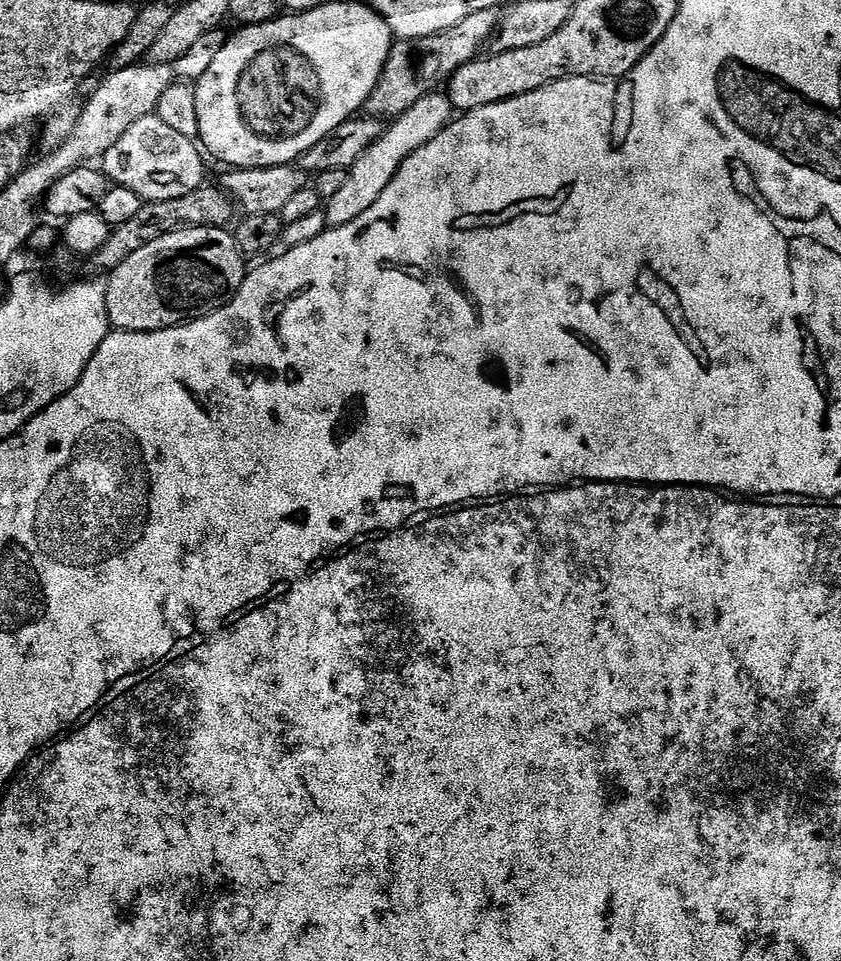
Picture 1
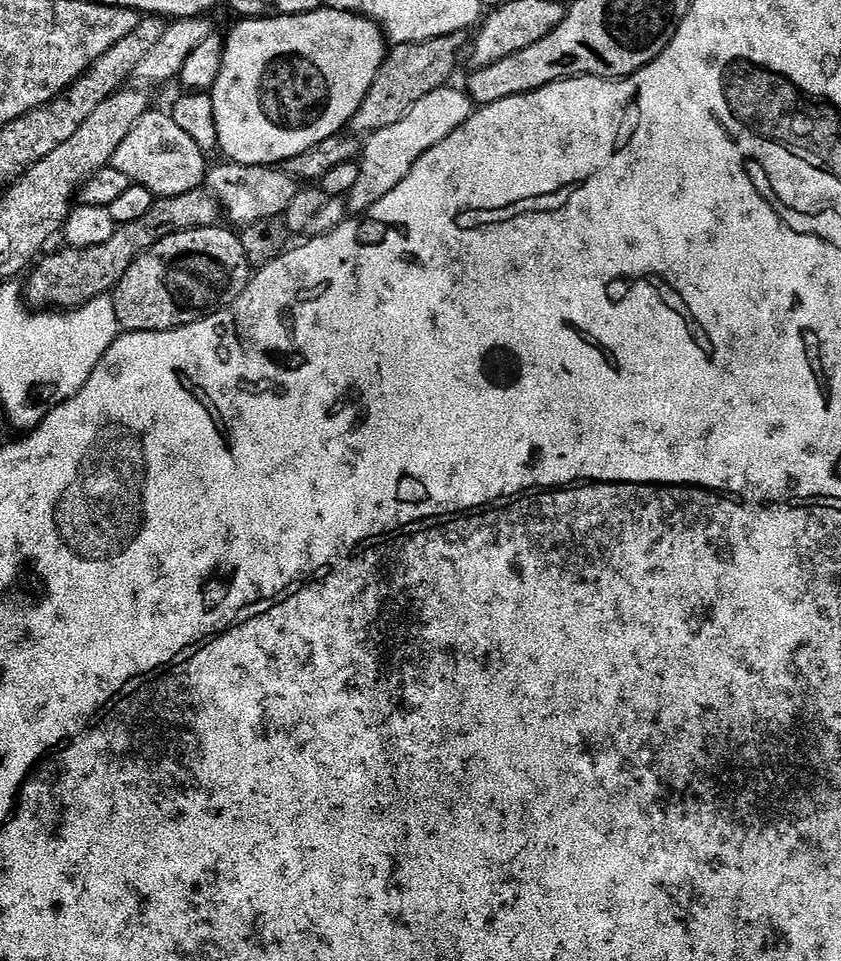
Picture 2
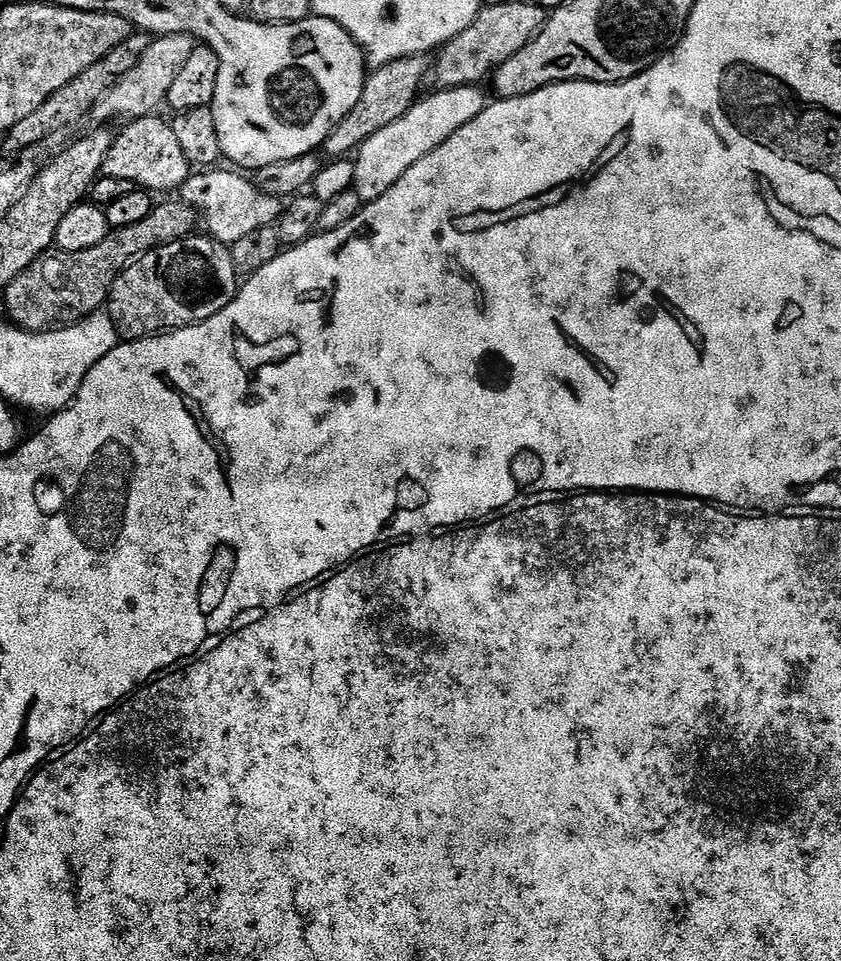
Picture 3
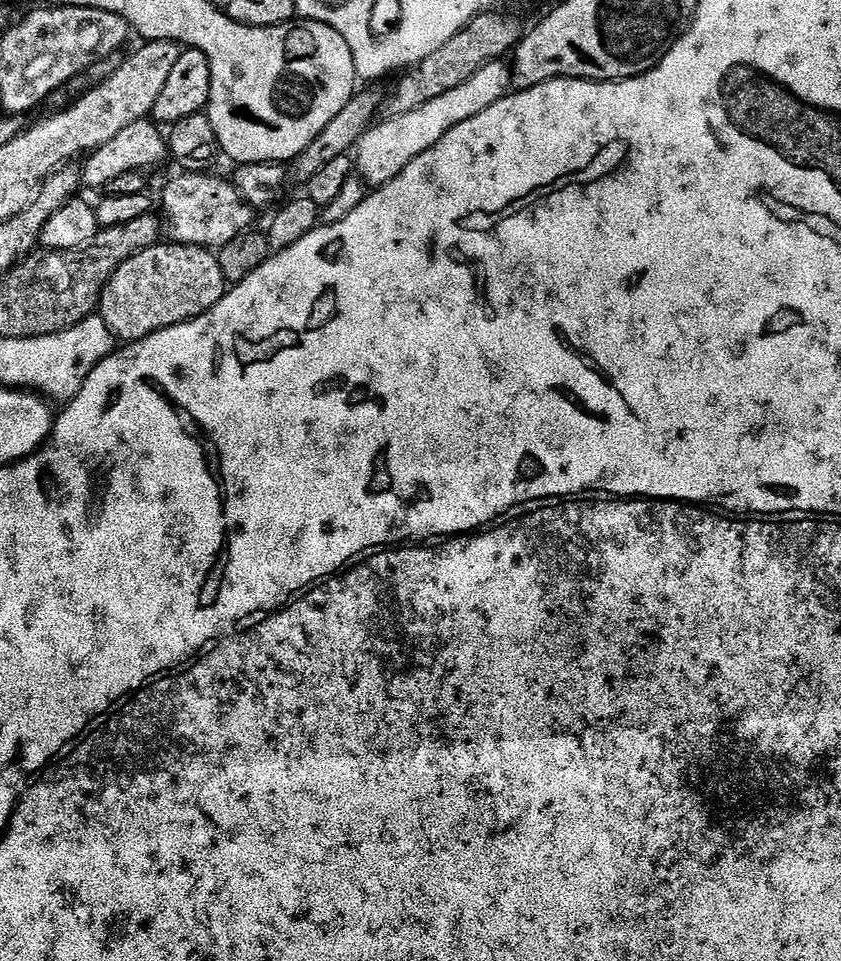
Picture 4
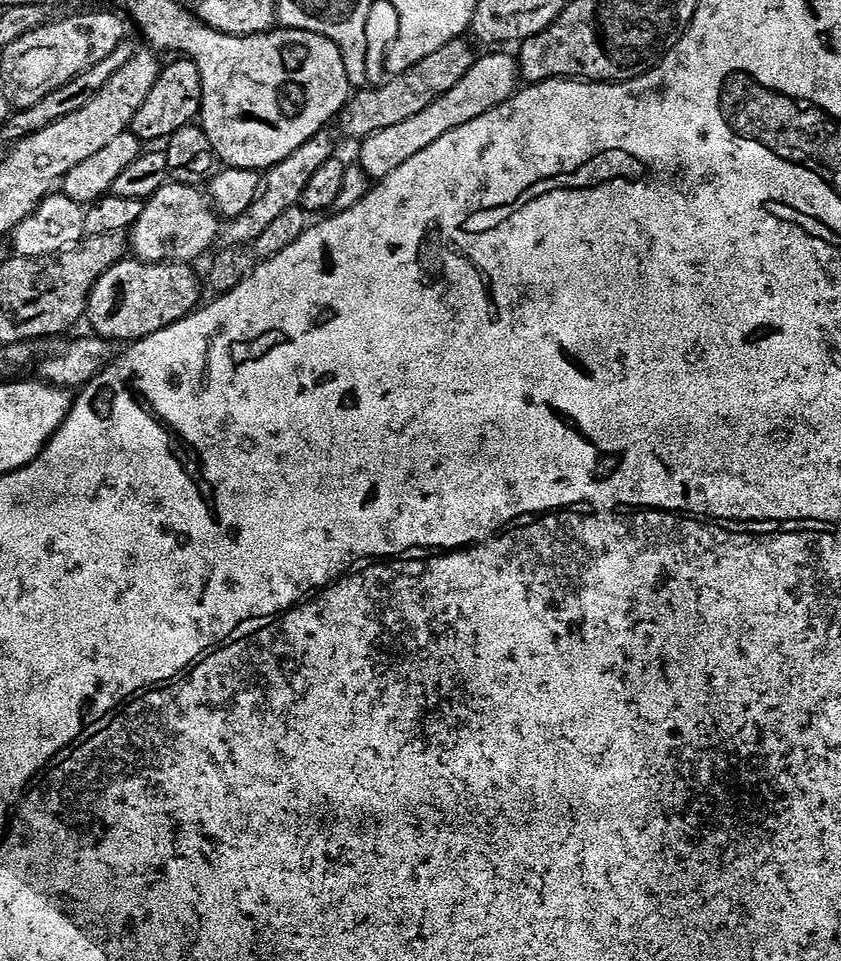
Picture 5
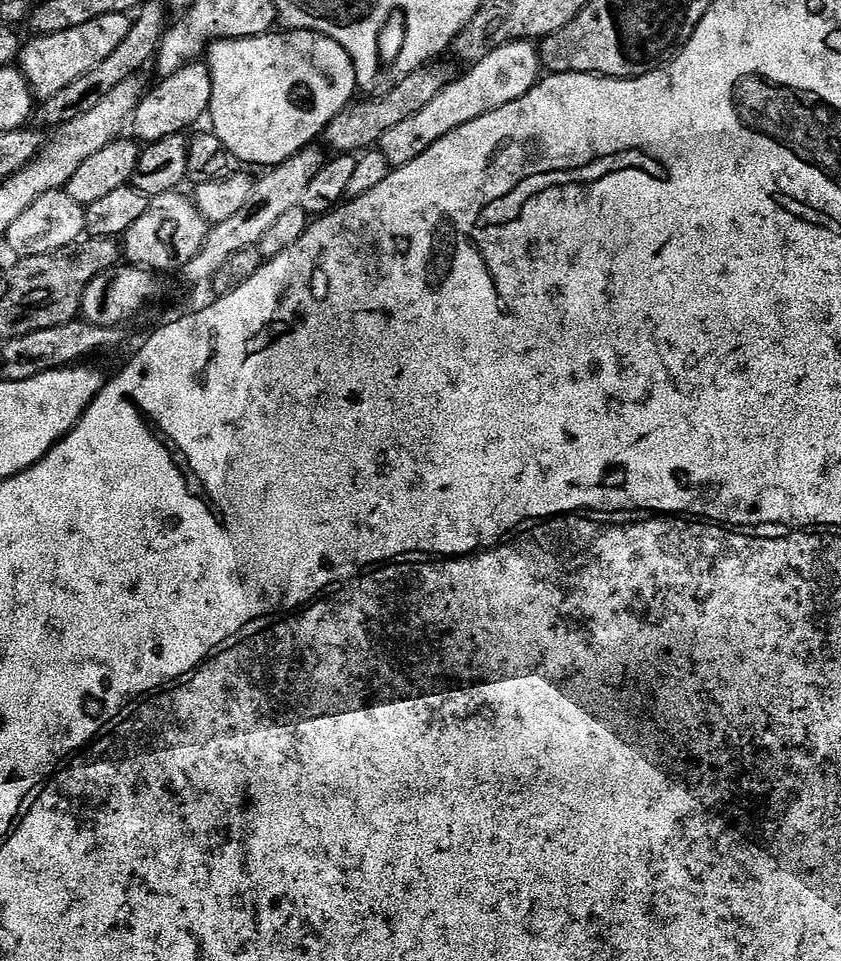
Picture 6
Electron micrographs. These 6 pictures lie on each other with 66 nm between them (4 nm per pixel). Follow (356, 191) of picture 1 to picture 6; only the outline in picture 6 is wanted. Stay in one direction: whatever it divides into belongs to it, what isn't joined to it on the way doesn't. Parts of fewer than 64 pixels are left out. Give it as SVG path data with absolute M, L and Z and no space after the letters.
M516 40L512 44L503 44L496 48L486 58L475 61L468 73L461 75L453 84L446 86L418 114L398 122L398 126L390 126L382 134L378 145L392 168L401 168L404 164L414 162L434 142L446 138L458 126L466 126L466 122L474 122L474 118L482 118L482 114L490 114L490 110L498 110L510 102L520 100L542 76L540 54L535 43L526 40Z

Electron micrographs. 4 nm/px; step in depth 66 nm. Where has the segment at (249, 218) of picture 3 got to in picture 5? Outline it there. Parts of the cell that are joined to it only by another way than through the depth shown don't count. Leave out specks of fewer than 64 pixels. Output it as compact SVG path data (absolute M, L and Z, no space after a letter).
M163 184L145 203L142 218L130 232L130 248L137 257L149 262L196 262L203 252L212 248L216 235L221 235L221 217L217 209L196 188L188 184Z

